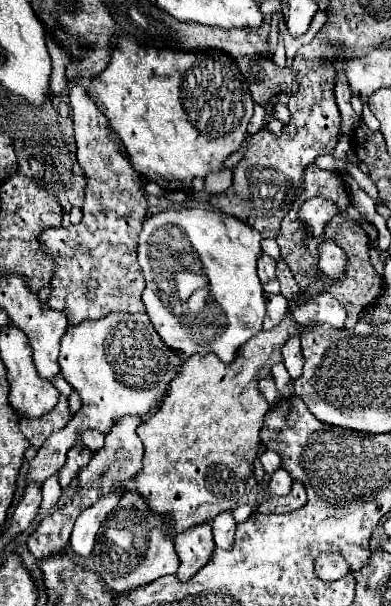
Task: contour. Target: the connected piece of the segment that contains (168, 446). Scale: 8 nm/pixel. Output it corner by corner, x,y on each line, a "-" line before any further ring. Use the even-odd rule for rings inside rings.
324,239
318,245
318,253
316,283
306,287
298,299
290,301
288,313
278,327
260,331
252,337
242,351
238,351
234,363
222,363
214,353
186,359
182,371
172,379
162,405
138,425
136,433
142,439
146,453
144,467
136,475
136,491
146,497
150,509
166,513
172,519
172,535
200,523
210,523
210,519
234,507
234,499
238,499
236,491
246,491
246,481
254,475
262,417
270,409
258,383
272,375
272,365
282,361
286,339
294,335
300,337
306,329
304,325
298,325
292,309
316,299
328,287
342,281
348,265
346,253
336,247
332,239
-
184,441
188,441
188,447
182,445

